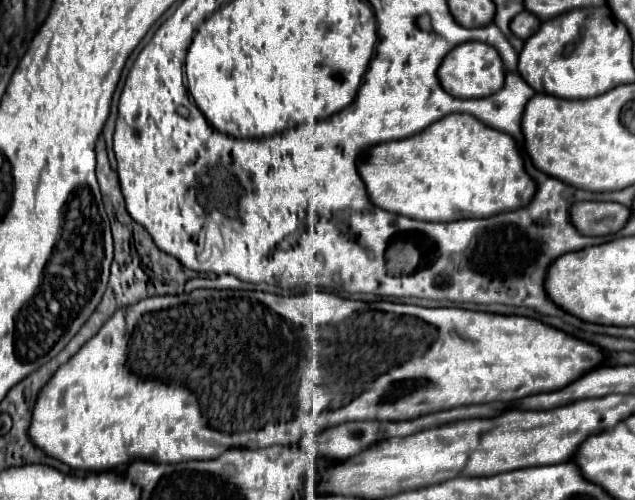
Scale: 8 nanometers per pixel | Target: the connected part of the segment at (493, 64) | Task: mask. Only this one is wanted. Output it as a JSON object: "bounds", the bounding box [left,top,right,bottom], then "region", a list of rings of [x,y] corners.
{"bounds":[437,42,505,98],"region":[[[463,42],[443,58],[437,76],[441,88],[455,98],[483,98],[501,90],[505,82],[505,68],[499,52],[493,46],[483,42]]]}

